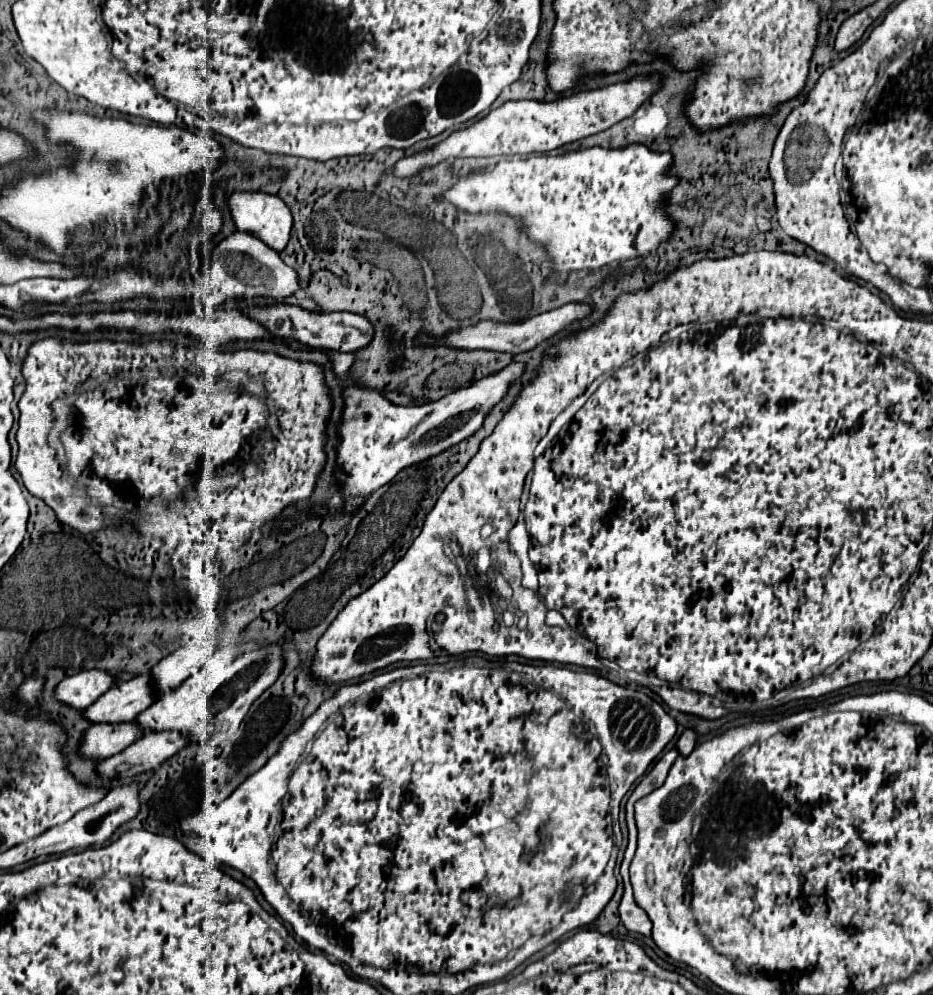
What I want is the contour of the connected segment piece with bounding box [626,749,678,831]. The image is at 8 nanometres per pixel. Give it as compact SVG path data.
M676 749L664 753L662 759L654 765L654 769L648 775L644 775L644 779L638 783L638 787L634 789L632 797L626 803L626 823L628 823L628 829L634 829L636 831L636 827L634 827L634 803L638 799L646 797L648 793L652 793L654 789L658 789L664 783L664 779L666 779L666 775L668 775L668 771L670 771L670 767L672 767L672 763L674 763L676 757L678 757L678 751Z

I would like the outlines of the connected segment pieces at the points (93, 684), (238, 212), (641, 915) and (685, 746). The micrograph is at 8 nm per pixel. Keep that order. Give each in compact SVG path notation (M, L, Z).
M80 671L72 677L62 679L54 689L54 699L76 711L84 711L92 705L104 691L114 685L114 677L106 671Z
M238 191L230 195L230 213L234 217L236 229L244 231L244 233L252 233L254 237L258 237L260 241L264 241L268 247L272 247L274 251L284 251L284 247L288 245L290 239L290 229L292 229L292 215L290 209L286 207L284 201L280 201L280 197L274 195L266 195L266 193L250 193L250 191Z
M626 853L626 859L622 861L622 877L624 877L624 897L620 901L620 919L624 923L624 927L628 931L634 931L634 933L642 933L642 935L648 935L650 937L650 929L652 929L652 923L648 921L648 915L636 905L634 897L632 897L632 887L630 887L630 881L628 881L628 859L630 859L630 853Z
M686 729L676 741L676 749L680 751L682 757L688 757L694 751L694 747L696 747L696 733L692 729Z

